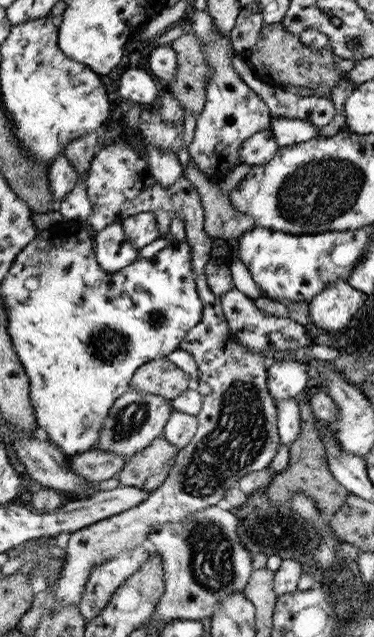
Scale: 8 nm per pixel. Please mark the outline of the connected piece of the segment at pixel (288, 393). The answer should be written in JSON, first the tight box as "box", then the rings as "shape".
{"box":[267,359,309,401],"shape":[[[277,359],[267,367],[267,386],[275,401],[297,399],[307,393],[309,382],[308,369],[293,359]]]}

